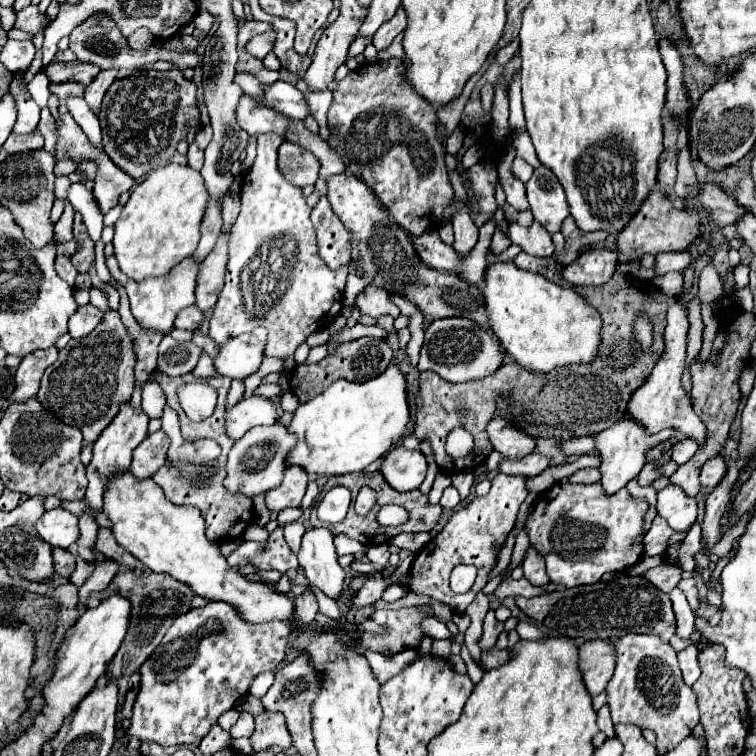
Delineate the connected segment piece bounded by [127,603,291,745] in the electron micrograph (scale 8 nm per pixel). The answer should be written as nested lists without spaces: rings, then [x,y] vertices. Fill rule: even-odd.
[[[207,603],[205,607],[179,615],[163,637],[163,645],[159,645],[151,659],[139,669],[141,689],[133,705],[133,719],[127,735],[139,737],[141,741],[155,741],[159,745],[199,745],[207,731],[217,723],[219,715],[235,707],[235,703],[247,695],[255,675],[261,671],[273,671],[283,661],[289,633],[289,627],[281,621],[247,625],[247,621],[243,623],[239,613],[225,603]]]

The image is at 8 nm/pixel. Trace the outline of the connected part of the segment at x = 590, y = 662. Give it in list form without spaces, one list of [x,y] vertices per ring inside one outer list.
[[[585,641],[579,645],[579,671],[591,697],[605,691],[605,685],[611,679],[613,669],[615,669],[615,653],[611,653],[611,641]]]

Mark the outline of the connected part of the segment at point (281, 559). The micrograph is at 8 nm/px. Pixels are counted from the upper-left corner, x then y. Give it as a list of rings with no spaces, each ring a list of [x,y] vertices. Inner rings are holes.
[[[277,527],[267,543],[253,543],[245,541],[241,543],[229,557],[227,563],[231,567],[253,563],[257,569],[277,569],[279,573],[287,573],[290,569],[297,569],[299,566],[297,556],[289,549],[283,529]]]

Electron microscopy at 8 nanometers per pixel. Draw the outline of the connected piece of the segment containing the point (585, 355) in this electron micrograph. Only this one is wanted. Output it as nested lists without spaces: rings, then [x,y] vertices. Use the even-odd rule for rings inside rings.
[[[495,261],[495,263],[487,265],[485,287],[481,289],[481,293],[485,299],[485,307],[489,313],[489,325],[491,325],[493,333],[499,337],[507,355],[513,361],[517,361],[519,365],[523,365],[525,369],[551,371],[555,367],[587,363],[587,361],[595,359],[599,341],[601,341],[601,317],[573,289],[559,287],[553,281],[547,281],[545,277],[541,277],[539,273],[523,271],[523,269],[515,267],[513,261],[507,261],[507,263]]]

